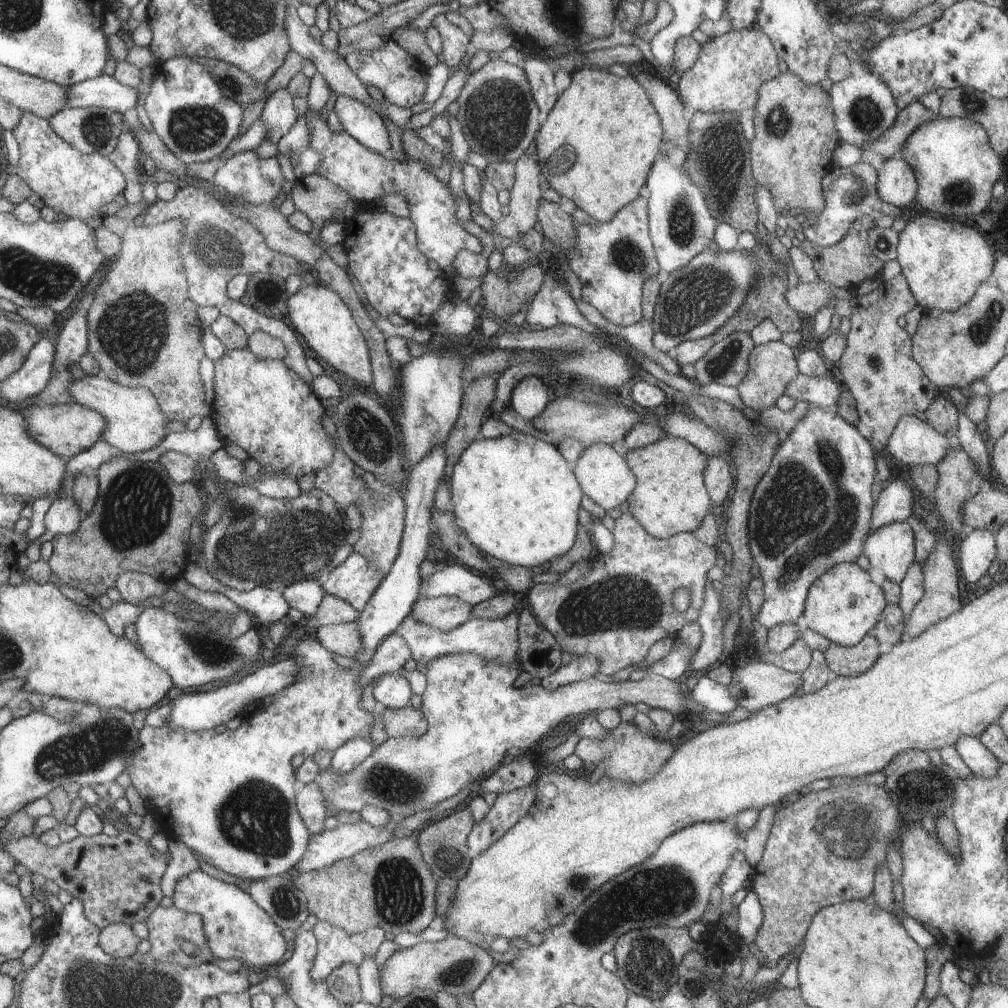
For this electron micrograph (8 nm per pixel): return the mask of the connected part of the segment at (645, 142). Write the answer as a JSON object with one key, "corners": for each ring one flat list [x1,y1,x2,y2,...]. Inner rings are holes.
{"corners":[[594,66,576,68,571,74,570,88,559,96,535,136,534,156,550,189,554,189,562,198,575,200,594,220,612,220,618,211,638,199,638,190,647,184,646,176,658,159,663,126,660,126,661,118,658,118,654,107,646,96,646,90,632,78,632,73,618,78,607,69]]}

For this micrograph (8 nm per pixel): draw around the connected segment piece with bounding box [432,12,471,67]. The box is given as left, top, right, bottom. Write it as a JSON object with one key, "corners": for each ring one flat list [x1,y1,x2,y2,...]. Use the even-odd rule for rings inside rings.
{"corners":[[444,12,435,16,432,23,441,34,441,53,444,56,444,63,451,67,457,66,467,52,471,37,463,29,453,25]]}

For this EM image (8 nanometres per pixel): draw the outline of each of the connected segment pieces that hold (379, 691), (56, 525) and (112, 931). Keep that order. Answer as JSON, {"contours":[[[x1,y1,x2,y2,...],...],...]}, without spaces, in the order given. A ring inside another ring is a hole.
{"contours":[[[400,671,382,673,373,682,373,695,376,701,388,709,401,709,411,706,412,687]],[[74,497,57,498,44,517,45,528,53,532,54,536,69,535,79,529,86,515]],[[112,923,103,928,100,936,100,944,104,952,115,957,131,957,136,954,138,946,136,934,125,923]]]}

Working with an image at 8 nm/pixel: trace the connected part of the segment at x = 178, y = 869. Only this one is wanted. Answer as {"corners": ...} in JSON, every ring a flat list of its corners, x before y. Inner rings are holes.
{"corners":[[170,838,169,851,172,854,172,860,168,864,162,886,164,886,164,896,173,898,176,881,189,872,200,870,200,864,196,860,196,856,183,842]]}

